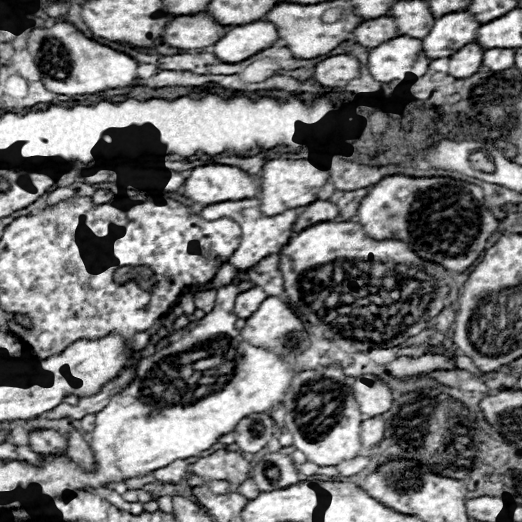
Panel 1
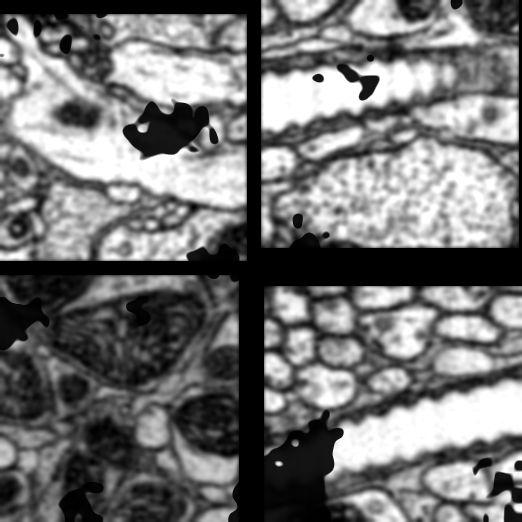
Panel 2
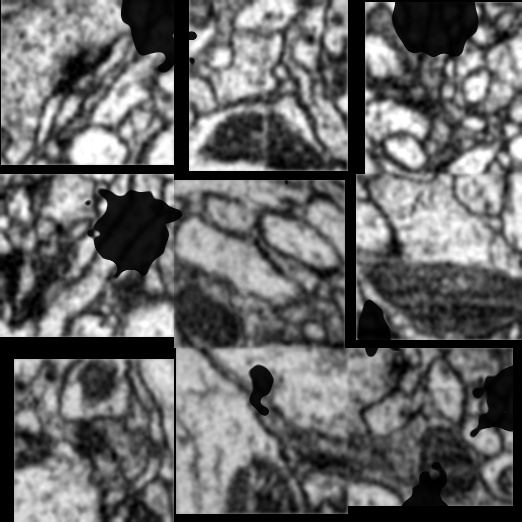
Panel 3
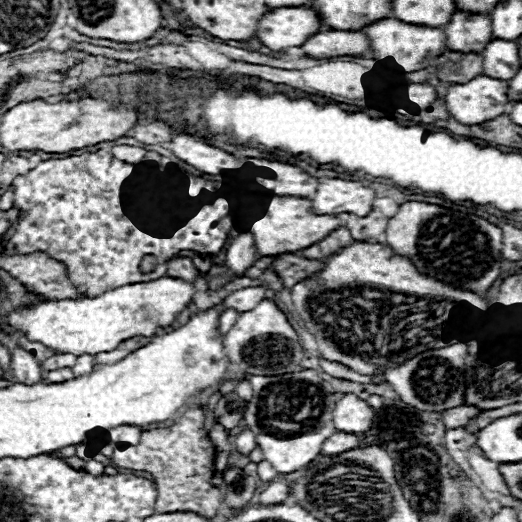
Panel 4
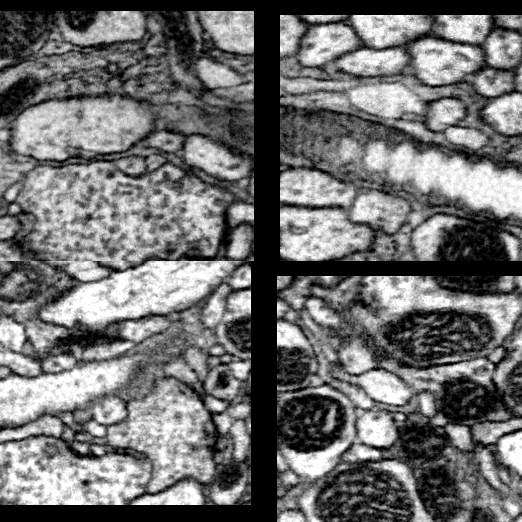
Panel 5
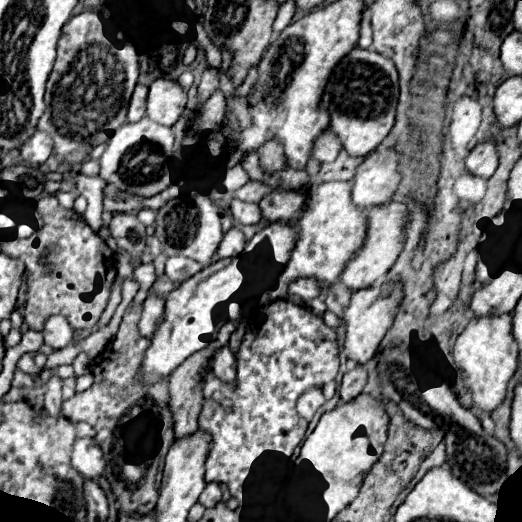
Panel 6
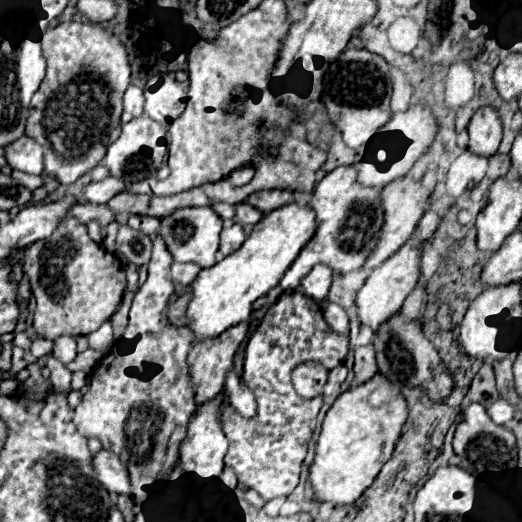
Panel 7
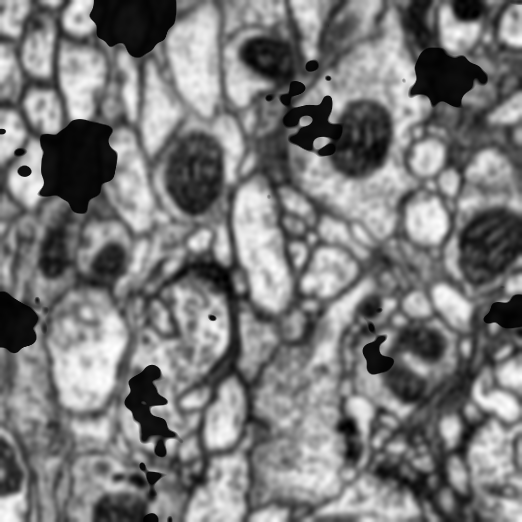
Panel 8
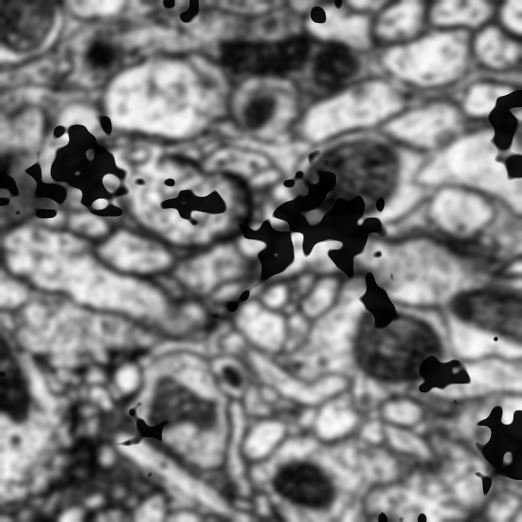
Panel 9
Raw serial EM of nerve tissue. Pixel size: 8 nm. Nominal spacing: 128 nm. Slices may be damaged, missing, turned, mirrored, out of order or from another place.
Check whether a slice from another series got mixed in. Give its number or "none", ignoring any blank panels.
3

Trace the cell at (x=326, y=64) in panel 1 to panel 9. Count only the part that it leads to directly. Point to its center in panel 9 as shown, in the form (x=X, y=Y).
(x=484, y=99)

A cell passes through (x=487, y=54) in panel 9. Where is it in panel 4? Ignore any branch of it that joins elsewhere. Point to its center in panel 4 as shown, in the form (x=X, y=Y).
(x=406, y=48)

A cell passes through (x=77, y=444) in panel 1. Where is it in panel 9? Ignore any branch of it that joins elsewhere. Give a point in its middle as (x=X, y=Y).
(x=8, y=293)

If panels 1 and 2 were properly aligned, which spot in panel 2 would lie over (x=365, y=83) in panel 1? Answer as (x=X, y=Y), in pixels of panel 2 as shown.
(x=380, y=398)

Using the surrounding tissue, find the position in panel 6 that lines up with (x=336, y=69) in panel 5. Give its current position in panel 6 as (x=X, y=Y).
(x=472, y=294)

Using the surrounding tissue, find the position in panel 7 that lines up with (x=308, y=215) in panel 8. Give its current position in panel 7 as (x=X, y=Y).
(x=242, y=198)

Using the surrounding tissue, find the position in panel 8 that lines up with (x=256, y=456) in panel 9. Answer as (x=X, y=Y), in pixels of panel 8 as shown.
(x=453, y=295)

